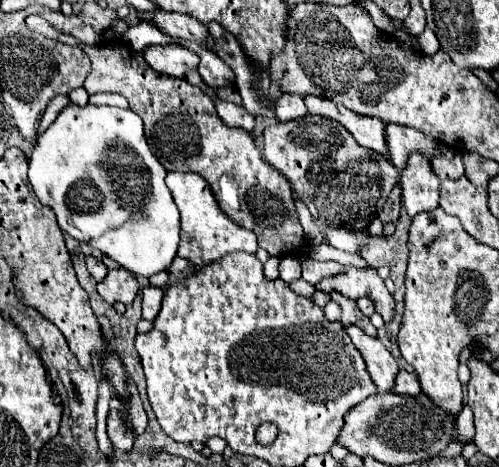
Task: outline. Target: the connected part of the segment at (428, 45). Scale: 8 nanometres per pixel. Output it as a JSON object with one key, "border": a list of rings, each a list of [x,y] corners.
{"border":[[[427,28],[427,30],[423,30],[423,34],[417,38],[417,44],[419,44],[419,48],[423,50],[423,54],[427,54],[429,56],[440,50],[440,43],[437,40],[437,37],[433,30],[429,28]]]}

